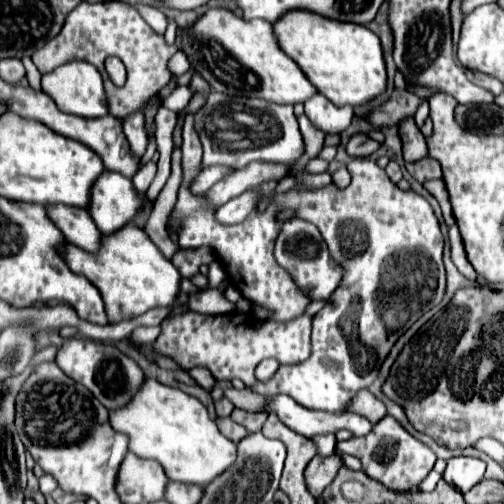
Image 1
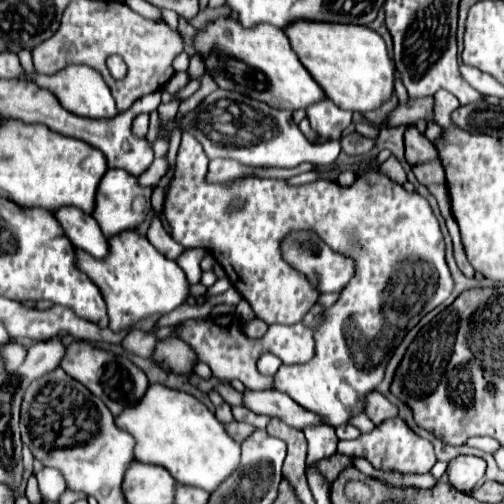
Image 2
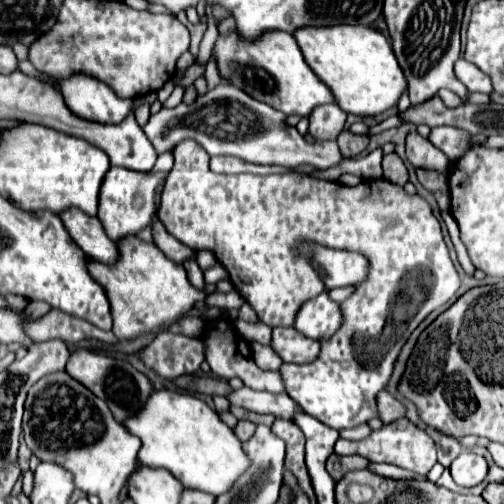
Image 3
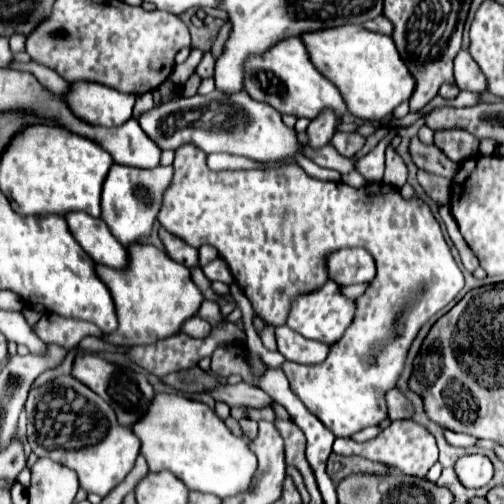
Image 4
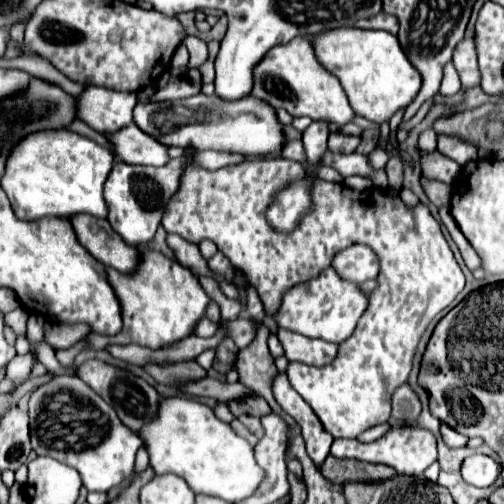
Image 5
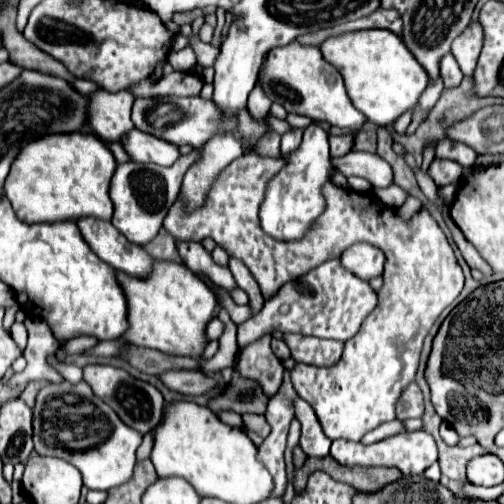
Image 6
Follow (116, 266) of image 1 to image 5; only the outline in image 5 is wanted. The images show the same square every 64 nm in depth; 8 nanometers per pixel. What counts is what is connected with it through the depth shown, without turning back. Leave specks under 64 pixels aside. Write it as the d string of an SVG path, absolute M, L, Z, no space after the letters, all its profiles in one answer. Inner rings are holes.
M146 250L142 256L144 264L140 264L140 272L120 274L118 270L108 268L108 280L112 280L116 296L120 296L120 308L124 308L124 328L116 336L100 336L96 332L88 334L94 350L128 342L156 350L194 334L196 322L204 316L210 298L188 268L156 250Z

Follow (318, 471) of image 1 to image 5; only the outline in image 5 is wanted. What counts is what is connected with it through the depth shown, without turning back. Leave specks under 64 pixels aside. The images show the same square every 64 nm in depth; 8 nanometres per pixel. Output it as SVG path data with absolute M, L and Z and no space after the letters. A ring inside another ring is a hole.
M332 454L320 466L320 472L334 484L342 484L346 480L386 480L396 474L394 468L384 466L384 464L368 464L360 460L340 460Z

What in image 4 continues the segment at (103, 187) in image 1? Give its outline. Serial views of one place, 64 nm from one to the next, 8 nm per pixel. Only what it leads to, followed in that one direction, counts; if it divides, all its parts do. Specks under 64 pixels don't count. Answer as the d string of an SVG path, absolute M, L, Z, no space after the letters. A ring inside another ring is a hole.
M114 164L106 176L104 188L102 188L102 208L104 212L100 218L112 228L112 234L120 244L128 246L138 240L146 240L152 232L154 220L158 216L158 210L162 206L162 196L164 190L172 182L172 166L168 168L152 168L152 170L140 170L140 168L130 168L130 166L120 166Z

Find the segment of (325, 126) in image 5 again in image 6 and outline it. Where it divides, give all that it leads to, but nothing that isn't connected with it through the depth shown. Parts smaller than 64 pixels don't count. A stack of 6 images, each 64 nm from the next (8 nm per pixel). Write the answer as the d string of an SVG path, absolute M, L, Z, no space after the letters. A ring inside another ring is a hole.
M310 124L304 130L304 140L296 152L288 156L288 164L276 174L266 190L264 204L260 208L260 222L266 234L278 240L298 240L306 234L312 220L316 220L324 212L322 186L328 182L330 174L330 150L328 150L328 134L322 126Z

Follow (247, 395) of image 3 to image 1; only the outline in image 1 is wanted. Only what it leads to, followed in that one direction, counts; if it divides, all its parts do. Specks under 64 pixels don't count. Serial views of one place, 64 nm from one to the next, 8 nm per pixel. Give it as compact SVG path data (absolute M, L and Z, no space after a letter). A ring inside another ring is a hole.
M272 396L272 402L268 410L276 412L278 418L294 432L312 438L326 432L338 432L348 430L352 436L366 436L372 430L372 424L358 414L352 412L320 412L320 410L308 410L300 404L296 404L288 396Z

